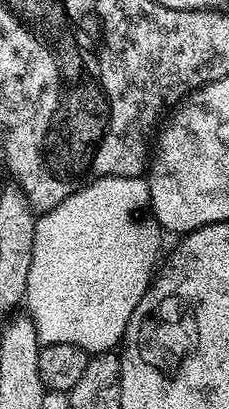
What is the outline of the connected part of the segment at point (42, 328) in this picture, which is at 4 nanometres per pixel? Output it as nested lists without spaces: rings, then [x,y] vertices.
[[[145,177],[137,178],[98,178],[82,190],[76,191],[68,200],[64,200],[56,208],[45,211],[36,221],[36,244],[32,244],[32,269],[28,271],[28,288],[24,299],[28,316],[34,322],[34,334],[42,346],[52,344],[76,344],[76,348],[85,350],[87,354],[104,354],[113,351],[119,345],[130,322],[136,304],[144,296],[156,273],[158,262],[158,234],[160,227],[148,213],[150,209],[150,183]]]

